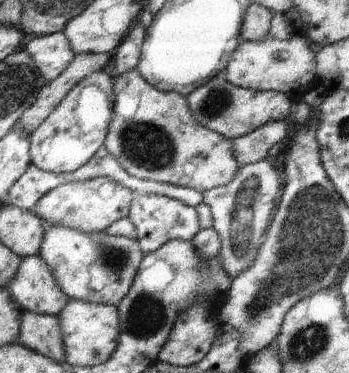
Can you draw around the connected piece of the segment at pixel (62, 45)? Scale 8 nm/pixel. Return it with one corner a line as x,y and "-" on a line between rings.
64,32
34,36
30,42
26,42
22,50
28,52
28,56
34,60
34,64
38,66
40,74
47,82
56,80
76,58

